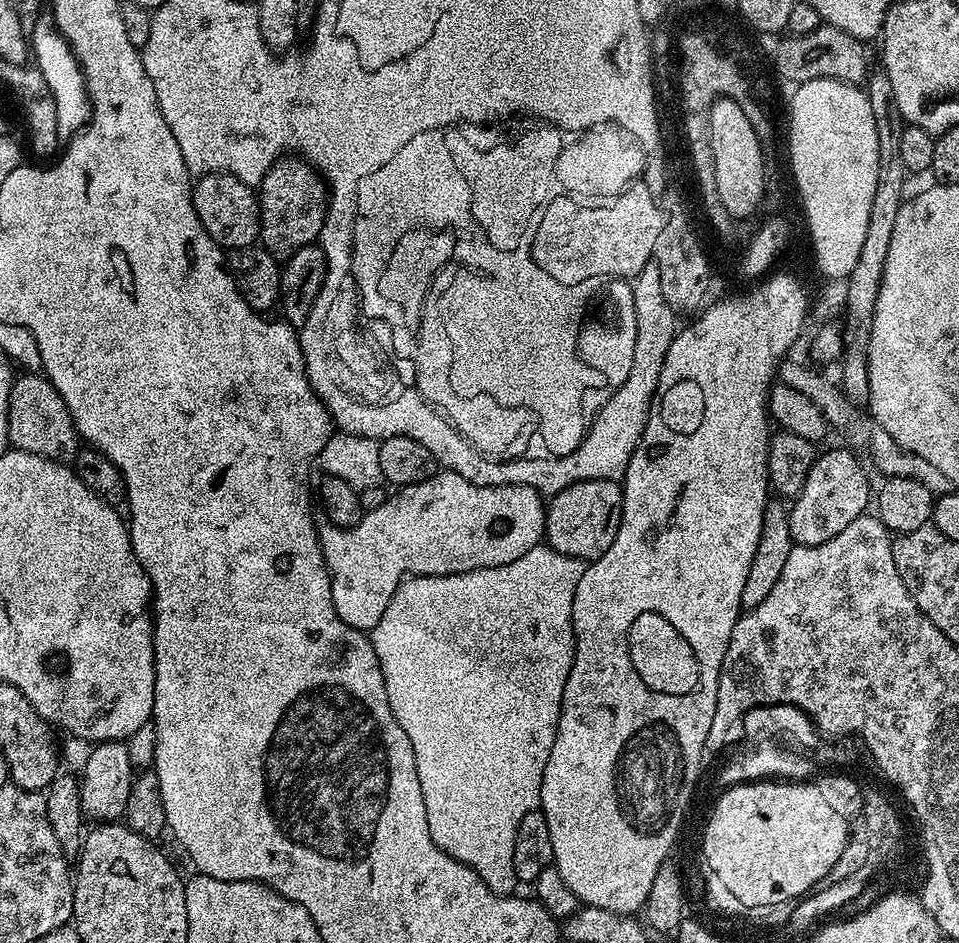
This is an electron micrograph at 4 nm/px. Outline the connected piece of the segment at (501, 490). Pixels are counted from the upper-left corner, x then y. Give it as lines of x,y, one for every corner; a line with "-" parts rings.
440,470
437,471
435,476
426,478
417,484
405,484
397,487
380,509
363,513
361,520
352,528
340,528
329,522
325,523
319,529
320,549
332,579
334,610
338,614
338,618
352,628
370,630
380,621
382,614
386,614
386,606
390,606
390,598
393,592
405,578
413,576
453,576
454,574
462,574
463,572
478,570
479,568
506,566
510,562
514,562
514,558
522,558
522,554
534,550
545,539
544,518
546,515
546,504
545,501
542,502
540,500
543,500
541,493
525,484
475,484
466,478
462,478
462,474

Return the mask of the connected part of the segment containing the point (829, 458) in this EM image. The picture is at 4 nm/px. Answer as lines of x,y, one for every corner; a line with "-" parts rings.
844,448
821,451
810,466
810,474
806,474
802,490
787,509
790,534
796,544
818,546
822,542
830,542
834,534
842,534
854,518
865,515
869,508
868,480
855,454

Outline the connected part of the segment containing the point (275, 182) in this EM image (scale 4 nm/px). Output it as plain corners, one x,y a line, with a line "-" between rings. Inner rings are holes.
281,158
272,164
258,186
260,201
258,240
262,247
280,262
302,250
302,246
319,241
330,199
330,189
324,177
308,163
307,159
288,159

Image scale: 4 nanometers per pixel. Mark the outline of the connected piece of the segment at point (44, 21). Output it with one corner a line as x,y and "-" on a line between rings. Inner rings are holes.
50,12
39,13
30,28
30,48
36,67
50,88
57,111
57,133
62,144
69,143
75,135
87,127
92,116
91,100
88,98
87,81
84,79
80,61
73,54
68,42
55,26
55,17

